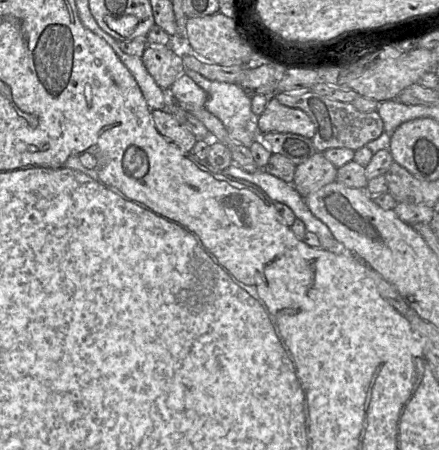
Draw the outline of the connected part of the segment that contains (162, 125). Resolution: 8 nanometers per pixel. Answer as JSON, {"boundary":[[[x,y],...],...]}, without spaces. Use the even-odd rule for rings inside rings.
{"boundary":[[[152,110],[151,113],[156,129],[162,136],[180,149],[191,152],[197,138],[187,127],[167,110]]]}

